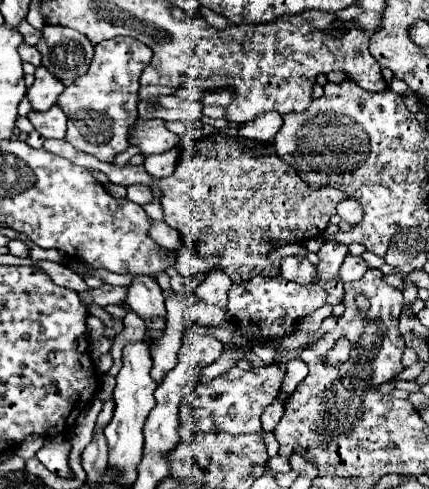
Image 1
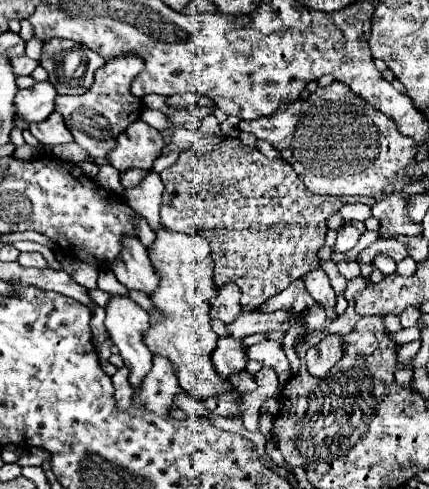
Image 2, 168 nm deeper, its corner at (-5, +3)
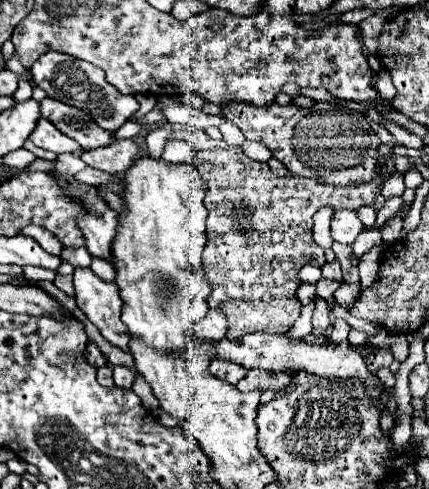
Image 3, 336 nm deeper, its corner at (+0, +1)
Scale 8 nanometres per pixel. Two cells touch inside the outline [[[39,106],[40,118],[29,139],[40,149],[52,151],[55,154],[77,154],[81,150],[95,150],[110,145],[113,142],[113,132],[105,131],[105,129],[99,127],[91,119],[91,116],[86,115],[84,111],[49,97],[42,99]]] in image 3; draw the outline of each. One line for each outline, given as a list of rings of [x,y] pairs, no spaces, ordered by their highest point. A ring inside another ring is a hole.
[[[49,97],[42,99],[39,106],[40,117],[47,119],[61,133],[77,141],[84,151],[105,147],[113,142],[113,132],[99,127],[84,111]]]
[[[43,117],[39,118],[37,126],[35,126],[35,130],[33,130],[29,139],[38,148],[52,151],[55,154],[77,154],[82,150],[77,141],[61,133],[53,123]]]

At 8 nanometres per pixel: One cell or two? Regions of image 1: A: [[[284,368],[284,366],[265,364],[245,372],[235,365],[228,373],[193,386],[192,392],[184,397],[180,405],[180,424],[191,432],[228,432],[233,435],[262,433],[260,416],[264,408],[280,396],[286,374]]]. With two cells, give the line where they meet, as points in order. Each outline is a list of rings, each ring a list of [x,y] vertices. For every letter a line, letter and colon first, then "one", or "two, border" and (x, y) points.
A: one

